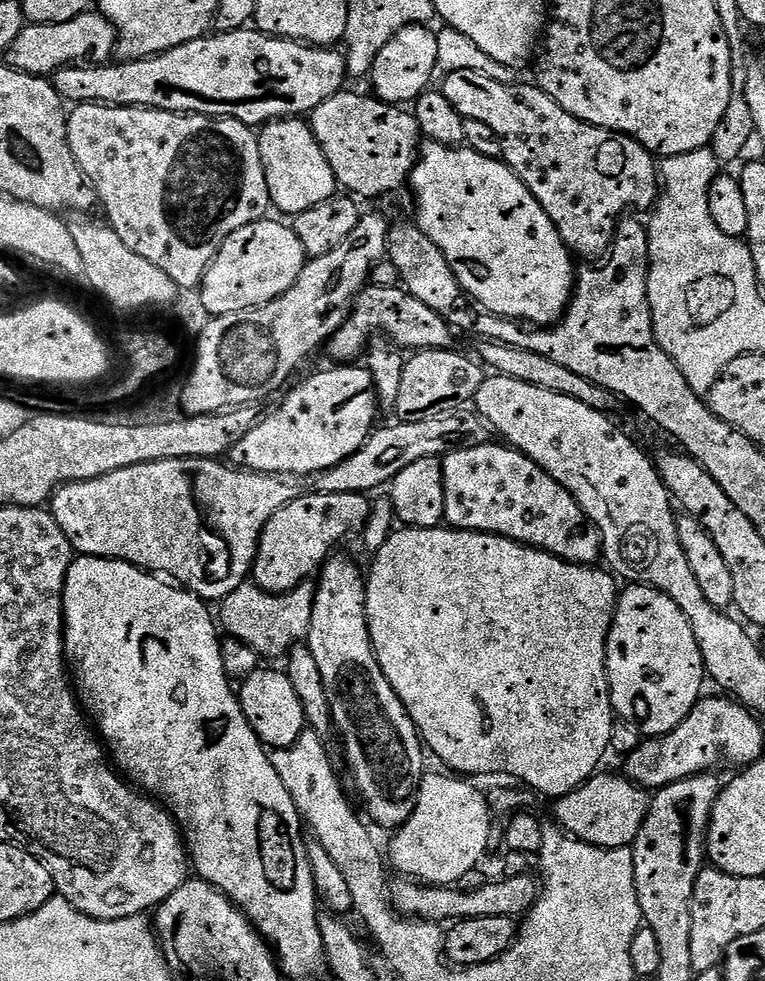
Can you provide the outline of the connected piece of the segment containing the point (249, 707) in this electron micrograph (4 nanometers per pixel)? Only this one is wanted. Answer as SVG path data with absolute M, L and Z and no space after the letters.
M260 666L239 681L238 695L242 714L246 714L250 726L269 749L292 747L298 742L306 729L306 717L302 698L294 691L287 671Z

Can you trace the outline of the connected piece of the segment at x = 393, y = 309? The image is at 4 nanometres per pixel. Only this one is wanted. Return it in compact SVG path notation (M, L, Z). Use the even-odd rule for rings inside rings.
M365 287L364 291L352 301L348 320L327 341L326 349L336 362L356 362L365 355L369 347L368 339L381 332L393 345L404 350L423 350L425 348L452 348L453 325L444 320L426 302L418 302L403 287L377 288Z

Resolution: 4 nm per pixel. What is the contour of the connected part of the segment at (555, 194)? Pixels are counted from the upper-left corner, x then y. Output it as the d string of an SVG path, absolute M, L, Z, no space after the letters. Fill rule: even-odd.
M472 69L454 70L443 79L442 91L446 98L450 98L450 106L454 106L465 120L481 120L494 130L504 148L504 163L514 170L530 194L534 194L542 210L546 210L554 222L565 246L579 259L581 256L584 262L596 262L609 255L616 239L618 221L625 215L624 208L653 207L658 196L658 160L638 141L574 118L574 114L562 110L562 106L558 106L558 102L535 83L503 84Z

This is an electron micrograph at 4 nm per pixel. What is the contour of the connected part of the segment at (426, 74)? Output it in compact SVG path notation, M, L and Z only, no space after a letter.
M408 24L378 54L370 73L370 81L376 87L375 95L385 104L408 106L424 92L429 91L432 75L438 72L438 36L431 27Z

